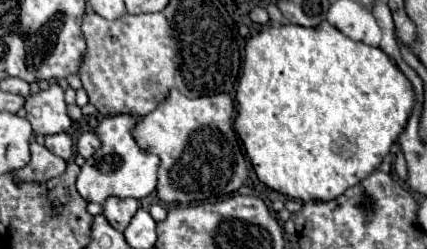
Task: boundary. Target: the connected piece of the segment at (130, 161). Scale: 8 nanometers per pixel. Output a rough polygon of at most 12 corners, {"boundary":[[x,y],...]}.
{"boundary":[[133,115],[105,117],[101,149],[85,161],[85,201],[143,199],[155,191],[159,157],[131,133]]}

